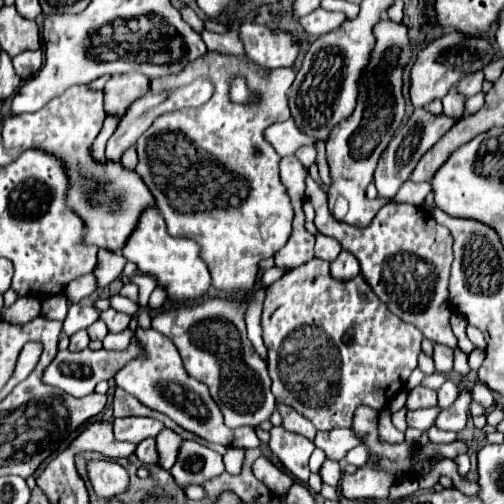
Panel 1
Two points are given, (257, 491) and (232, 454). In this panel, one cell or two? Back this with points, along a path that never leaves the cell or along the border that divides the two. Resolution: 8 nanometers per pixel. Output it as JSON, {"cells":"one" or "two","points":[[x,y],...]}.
{"cells":"two","points":[[225,472],[230,473],[231,475],[238,475],[241,472],[245,450]]}

